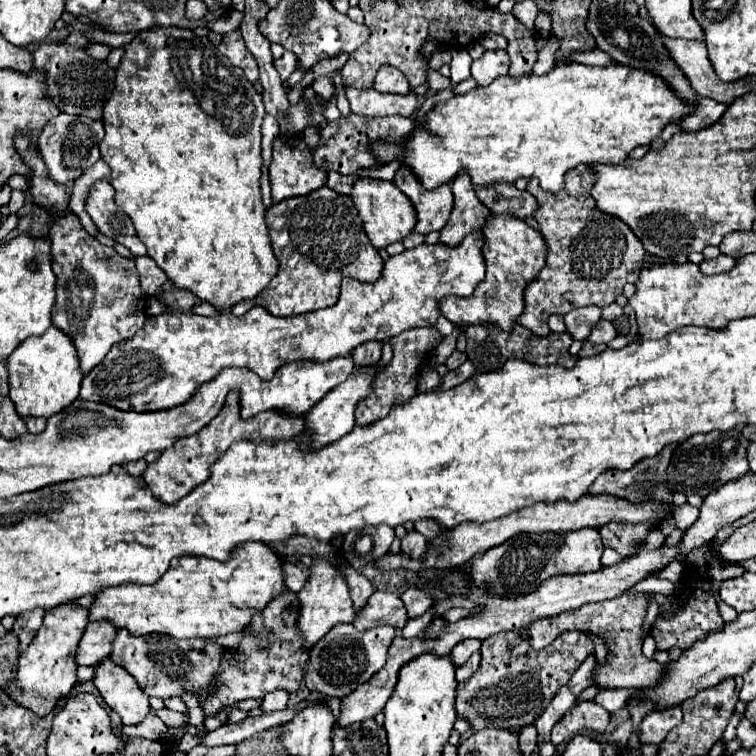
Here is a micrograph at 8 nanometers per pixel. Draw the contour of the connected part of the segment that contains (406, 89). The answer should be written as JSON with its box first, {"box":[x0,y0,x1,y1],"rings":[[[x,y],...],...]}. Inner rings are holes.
{"box":[374,66,410,94],"rings":[[[392,66],[382,68],[376,74],[374,88],[380,92],[394,92],[394,94],[410,94],[410,84],[402,72],[398,72]]]}

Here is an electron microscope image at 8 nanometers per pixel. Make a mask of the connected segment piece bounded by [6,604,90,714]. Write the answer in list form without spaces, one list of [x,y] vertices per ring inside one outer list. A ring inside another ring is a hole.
[[[62,604],[54,610],[46,610],[40,632],[32,640],[30,648],[20,654],[16,680],[6,684],[6,690],[8,694],[14,696],[14,700],[22,702],[22,706],[30,710],[36,710],[38,714],[46,714],[46,710],[54,708],[54,702],[58,698],[70,694],[70,690],[76,684],[78,670],[76,650],[86,624],[90,622],[88,616],[90,616],[88,608],[78,604]]]

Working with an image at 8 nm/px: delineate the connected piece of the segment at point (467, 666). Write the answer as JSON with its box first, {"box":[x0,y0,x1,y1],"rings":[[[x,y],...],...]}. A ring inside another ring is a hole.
{"box":[456,652,480,682],"rings":[[[474,652],[474,654],[456,670],[458,682],[466,682],[466,680],[478,670],[478,666],[480,666],[480,652]]]}

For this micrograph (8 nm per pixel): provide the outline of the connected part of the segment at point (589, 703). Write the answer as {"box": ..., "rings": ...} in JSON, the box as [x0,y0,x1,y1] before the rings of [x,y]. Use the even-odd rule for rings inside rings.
{"box":[552,700,610,746],"rings":[[[584,700],[572,706],[572,710],[552,728],[552,744],[558,746],[566,740],[570,740],[572,736],[584,732],[586,728],[602,732],[608,726],[608,718],[610,714],[596,704],[594,700]]]}

